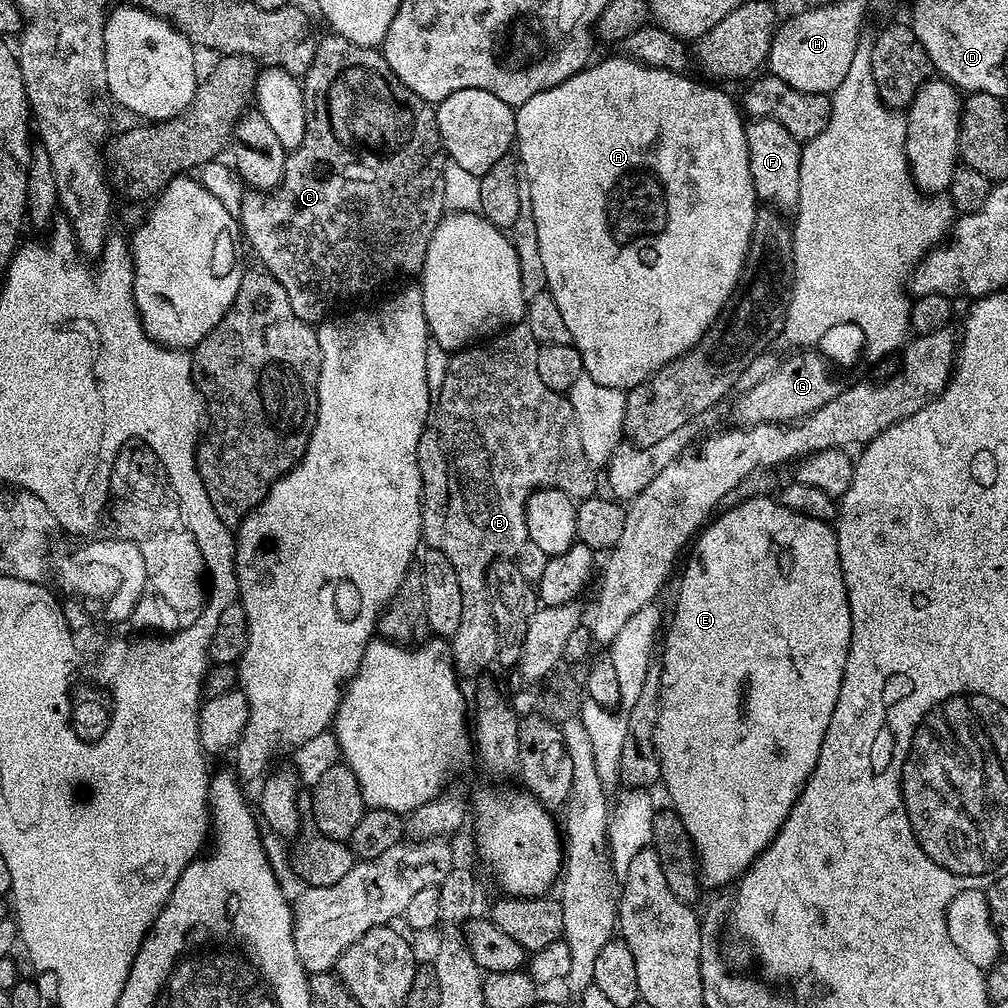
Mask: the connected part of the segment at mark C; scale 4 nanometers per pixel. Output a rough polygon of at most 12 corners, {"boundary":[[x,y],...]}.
{"boundary":[[328,34],[313,125],[245,191],[243,239],[320,322],[423,272],[446,215],[440,131],[388,125],[383,51]]}

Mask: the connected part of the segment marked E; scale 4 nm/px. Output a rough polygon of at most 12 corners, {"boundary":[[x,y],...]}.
{"boundary":[[770,497],[683,561],[660,780],[705,889],[818,762],[852,641],[835,531]]}

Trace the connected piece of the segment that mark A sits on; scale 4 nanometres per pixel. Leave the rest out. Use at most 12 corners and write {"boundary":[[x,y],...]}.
{"boundary":[[627,58],[516,108],[584,375],[689,352],[754,226],[737,101]]}

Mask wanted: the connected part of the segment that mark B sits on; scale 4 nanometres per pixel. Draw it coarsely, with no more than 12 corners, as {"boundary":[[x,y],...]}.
{"boundary":[[527,323],[453,355],[442,551],[461,677],[496,660],[495,560],[526,502],[597,495],[574,406]]}

